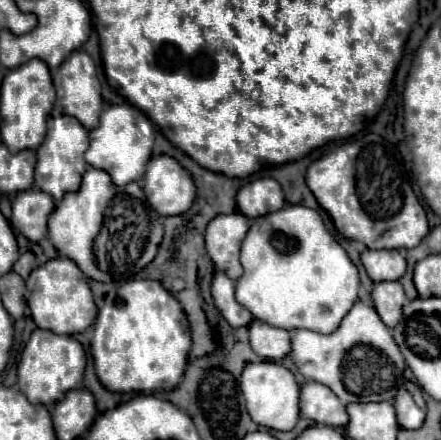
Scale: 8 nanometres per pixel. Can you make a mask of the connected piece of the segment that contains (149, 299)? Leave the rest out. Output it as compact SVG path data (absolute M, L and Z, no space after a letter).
M128 280L120 288L108 292L104 302L104 314L100 310L94 322L94 370L98 374L98 380L110 392L156 392L176 388L184 374L190 346L192 340L186 314L178 300L158 280Z

